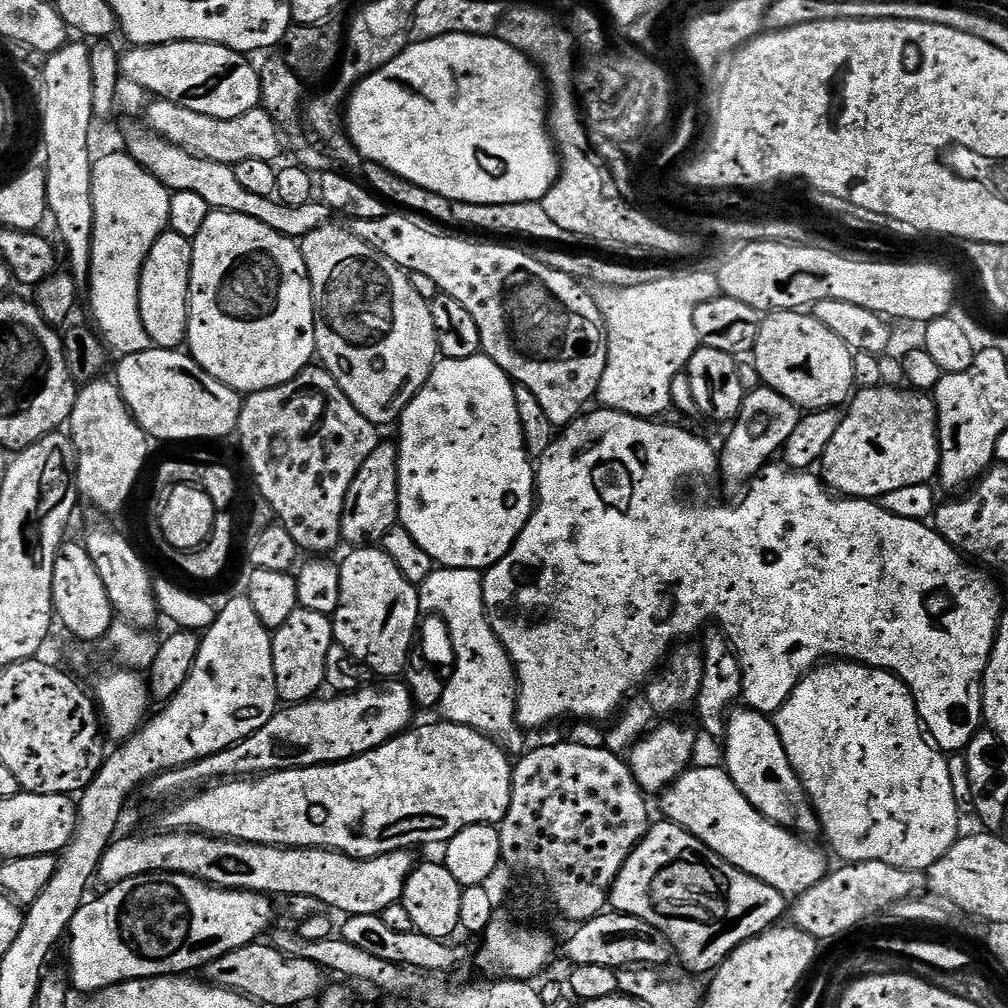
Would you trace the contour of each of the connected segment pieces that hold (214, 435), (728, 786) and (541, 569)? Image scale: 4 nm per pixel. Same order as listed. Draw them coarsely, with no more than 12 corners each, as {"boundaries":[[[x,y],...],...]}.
{"boundaries":[[[187,351],[120,356],[124,405],[153,441],[235,433],[241,393]],[[689,767],[663,819],[785,898],[828,875],[823,847],[766,819],[723,767]],[[597,407],[483,573],[516,721],[609,719],[715,622],[981,731],[1002,609],[935,527]]]}

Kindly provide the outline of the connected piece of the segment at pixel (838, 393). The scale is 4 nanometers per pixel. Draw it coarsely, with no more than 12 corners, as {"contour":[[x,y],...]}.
{"contour":[[804,310],[760,322],[761,381],[801,410],[840,408],[852,349]]}

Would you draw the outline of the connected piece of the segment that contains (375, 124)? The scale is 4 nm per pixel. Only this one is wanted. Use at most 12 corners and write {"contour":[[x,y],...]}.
{"contour":[[496,35],[361,80],[361,161],[458,204],[560,177],[544,74]]}

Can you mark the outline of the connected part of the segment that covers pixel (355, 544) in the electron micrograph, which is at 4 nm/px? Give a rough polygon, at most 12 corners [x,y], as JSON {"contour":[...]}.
{"contour":[[378,442],[350,482],[341,541],[376,546],[397,527],[398,454]]}

